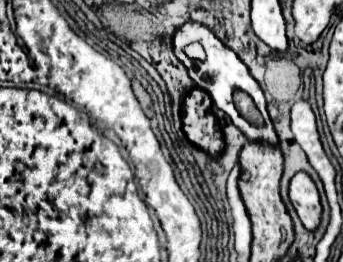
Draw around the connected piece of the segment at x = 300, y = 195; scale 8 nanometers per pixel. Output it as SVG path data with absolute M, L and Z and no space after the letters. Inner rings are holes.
M298 172L290 180L290 202L304 224L306 230L316 230L320 224L322 216L322 206L320 206L320 196L318 190L312 182L312 178L306 172Z

